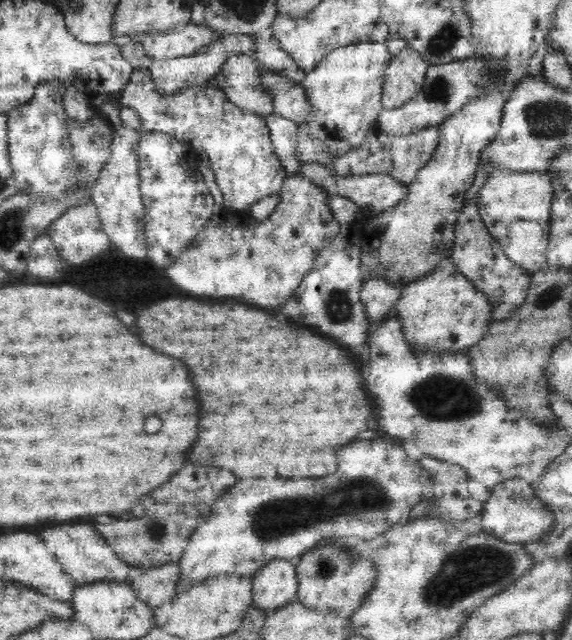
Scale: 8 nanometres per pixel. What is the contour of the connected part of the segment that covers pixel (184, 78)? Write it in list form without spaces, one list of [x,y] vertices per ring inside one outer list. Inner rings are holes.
[[[227,34],[215,40],[215,42],[205,46],[193,56],[179,56],[177,58],[153,60],[150,65],[150,73],[153,84],[156,84],[156,91],[163,96],[179,92],[185,86],[205,85],[213,80],[213,76],[217,75],[223,63],[231,55],[249,55],[257,61],[256,50],[254,50],[254,40],[251,35],[246,34]]]

